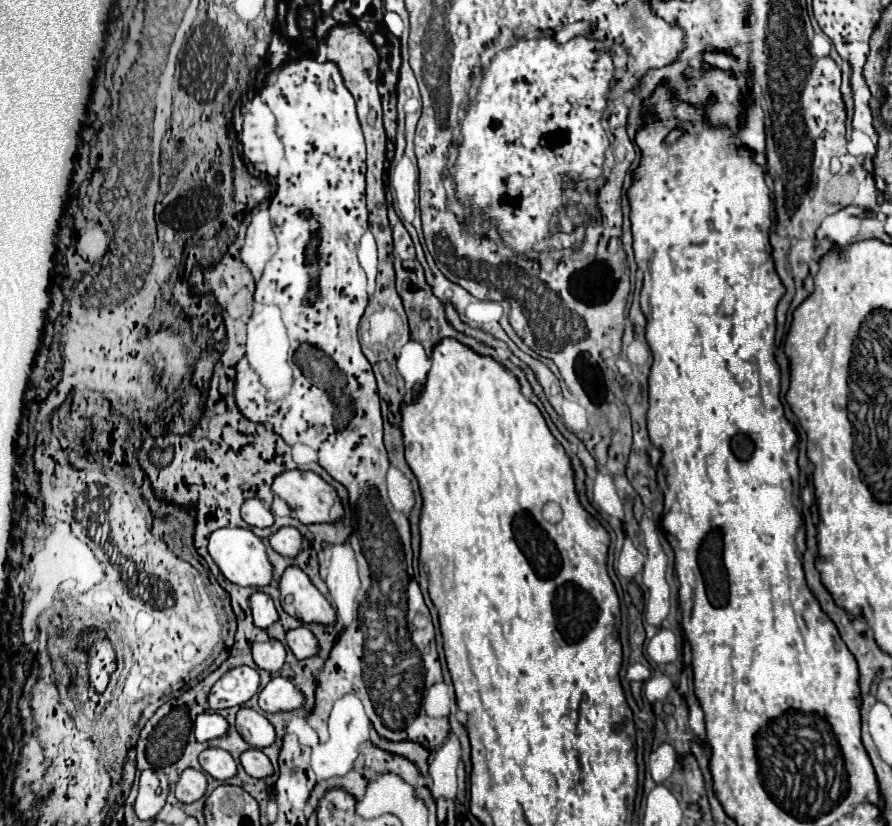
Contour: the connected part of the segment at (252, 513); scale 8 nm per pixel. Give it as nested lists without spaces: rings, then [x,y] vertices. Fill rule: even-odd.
[[[249,498],[245,500],[245,504],[241,504],[241,518],[249,526],[257,526],[257,528],[267,528],[273,524],[271,510],[257,498]]]

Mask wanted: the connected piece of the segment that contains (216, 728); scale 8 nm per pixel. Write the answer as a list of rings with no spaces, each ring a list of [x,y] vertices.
[[[203,712],[197,716],[197,720],[193,724],[193,734],[199,742],[221,738],[227,734],[227,730],[229,730],[227,720],[223,716],[219,716],[217,712]]]

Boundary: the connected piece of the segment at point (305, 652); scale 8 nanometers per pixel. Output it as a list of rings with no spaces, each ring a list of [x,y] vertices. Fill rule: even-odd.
[[[305,626],[289,630],[285,638],[287,638],[287,646],[291,648],[297,660],[305,660],[317,652],[317,640]]]

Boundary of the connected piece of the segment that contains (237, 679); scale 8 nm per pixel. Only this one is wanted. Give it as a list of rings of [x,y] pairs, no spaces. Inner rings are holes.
[[[237,666],[225,672],[209,694],[209,708],[221,710],[229,706],[241,706],[259,690],[259,674],[249,666]]]

